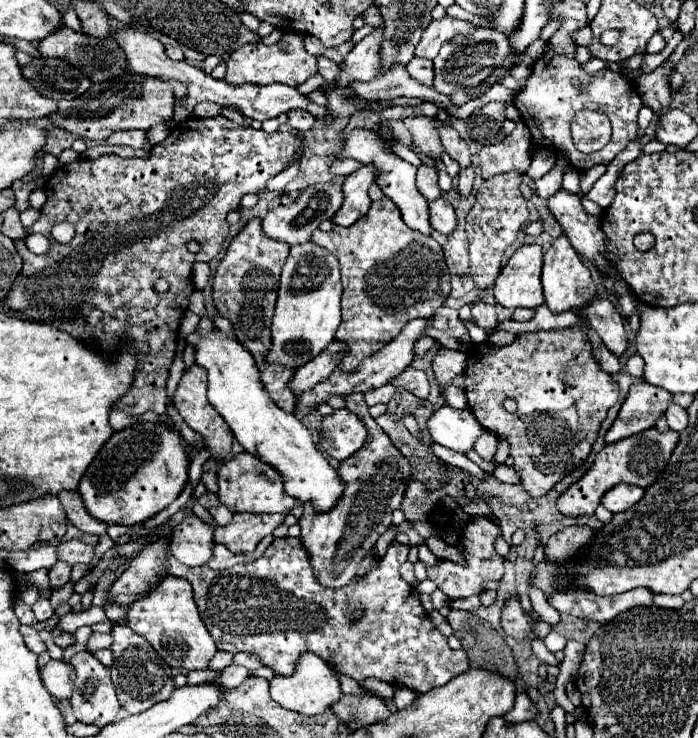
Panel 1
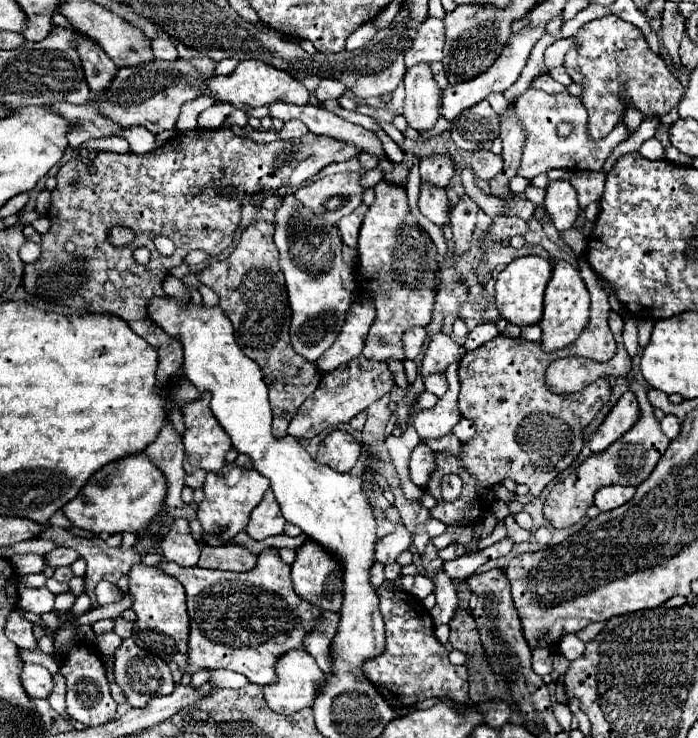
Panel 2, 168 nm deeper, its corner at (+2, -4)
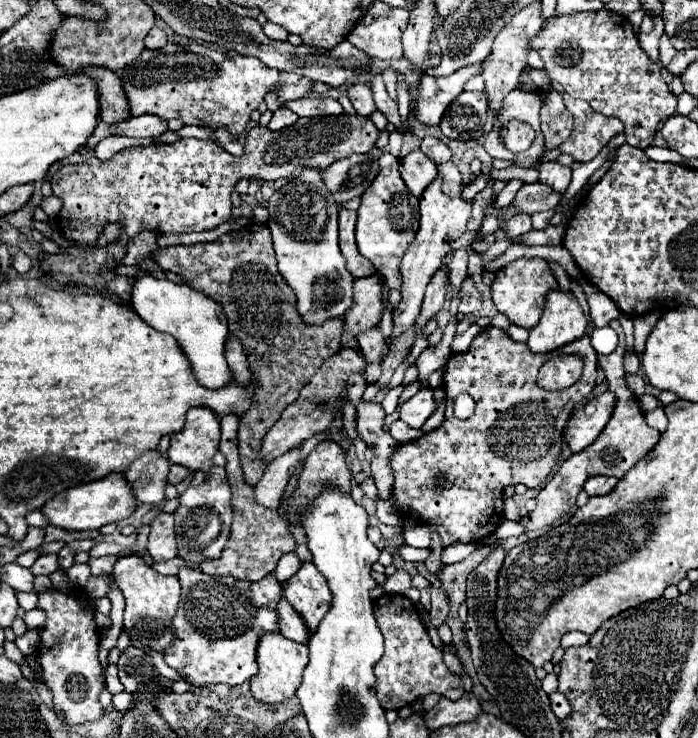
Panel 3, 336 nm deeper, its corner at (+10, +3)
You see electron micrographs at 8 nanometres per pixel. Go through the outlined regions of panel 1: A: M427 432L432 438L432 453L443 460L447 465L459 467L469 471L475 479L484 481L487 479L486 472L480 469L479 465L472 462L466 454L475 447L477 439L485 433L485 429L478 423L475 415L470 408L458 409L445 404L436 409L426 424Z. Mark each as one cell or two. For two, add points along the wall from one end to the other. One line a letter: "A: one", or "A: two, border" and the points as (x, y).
A: two, border (432, 440), (447, 448), (465, 454)

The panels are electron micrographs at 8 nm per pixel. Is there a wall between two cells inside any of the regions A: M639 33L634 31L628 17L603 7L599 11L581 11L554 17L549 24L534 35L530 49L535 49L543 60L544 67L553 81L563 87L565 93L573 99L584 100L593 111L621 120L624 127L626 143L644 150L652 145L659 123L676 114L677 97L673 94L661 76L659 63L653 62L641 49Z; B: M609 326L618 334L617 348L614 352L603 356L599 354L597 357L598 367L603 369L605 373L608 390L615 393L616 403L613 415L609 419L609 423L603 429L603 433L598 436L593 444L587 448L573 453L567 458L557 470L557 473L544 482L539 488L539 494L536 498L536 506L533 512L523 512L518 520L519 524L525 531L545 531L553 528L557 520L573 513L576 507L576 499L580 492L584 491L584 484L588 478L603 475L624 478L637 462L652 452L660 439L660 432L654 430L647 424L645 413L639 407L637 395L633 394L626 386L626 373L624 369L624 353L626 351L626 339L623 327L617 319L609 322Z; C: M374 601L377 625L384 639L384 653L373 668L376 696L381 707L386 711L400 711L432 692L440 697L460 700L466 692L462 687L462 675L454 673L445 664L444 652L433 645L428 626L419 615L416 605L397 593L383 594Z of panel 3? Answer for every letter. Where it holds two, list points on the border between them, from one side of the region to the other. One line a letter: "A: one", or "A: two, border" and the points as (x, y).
A: one
B: one
C: one

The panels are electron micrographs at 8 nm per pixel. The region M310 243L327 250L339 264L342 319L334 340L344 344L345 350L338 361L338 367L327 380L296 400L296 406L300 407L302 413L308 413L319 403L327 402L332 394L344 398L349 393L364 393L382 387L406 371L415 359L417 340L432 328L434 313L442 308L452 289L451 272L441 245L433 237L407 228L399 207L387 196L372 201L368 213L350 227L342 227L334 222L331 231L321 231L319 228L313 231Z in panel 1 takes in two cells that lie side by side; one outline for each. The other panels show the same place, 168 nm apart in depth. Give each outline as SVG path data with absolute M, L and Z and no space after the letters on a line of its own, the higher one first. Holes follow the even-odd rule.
M387 196L372 201L368 213L350 227L334 222L331 231L321 231L319 228L313 231L310 243L327 250L339 264L342 319L334 340L345 346L337 367L345 373L355 372L367 357L379 352L386 343L397 337L409 320L432 318L450 297L452 278L443 248L433 237L407 228L399 207Z
M433 318L409 320L405 326L403 326L403 329L399 332L397 337L386 343L382 349L379 349L379 352L373 353L371 357L367 357L355 372L345 373L335 368L331 375L327 377L327 380L319 383L319 385L311 389L310 392L303 394L302 398L298 398L296 400L296 406L300 407L300 412L308 413L314 410L319 403L327 402L332 394L344 398L346 395L349 395L349 393L364 393L367 390L382 387L391 379L395 379L398 375L401 375L403 371L406 371L407 367L411 366L411 362L415 359L415 344L417 340L425 336L428 329L432 328L432 325L434 325Z

